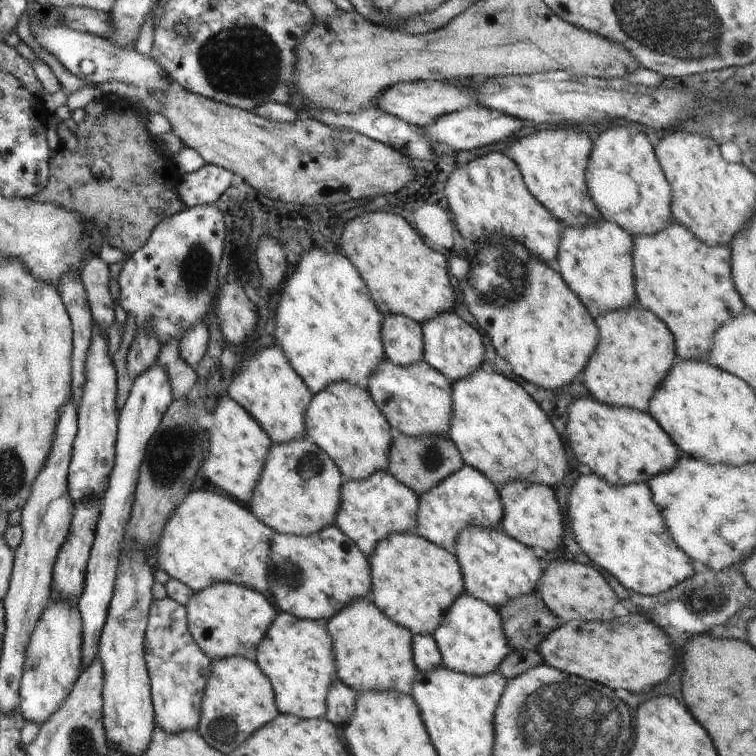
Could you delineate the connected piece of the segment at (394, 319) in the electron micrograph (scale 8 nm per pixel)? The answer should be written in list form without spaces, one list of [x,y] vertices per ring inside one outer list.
[[[384,315],[381,337],[385,357],[394,365],[408,367],[424,360],[421,325],[403,315]]]

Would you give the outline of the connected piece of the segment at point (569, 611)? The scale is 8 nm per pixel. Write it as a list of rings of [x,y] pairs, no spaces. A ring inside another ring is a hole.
[[[547,560],[544,562],[543,574],[536,582],[534,592],[540,594],[545,606],[565,622],[571,620],[609,621],[615,618],[613,608],[618,598],[611,590],[604,576],[593,566],[580,562],[564,560]]]

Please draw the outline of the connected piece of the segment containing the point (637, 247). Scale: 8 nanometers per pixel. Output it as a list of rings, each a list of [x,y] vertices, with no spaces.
[[[676,221],[670,222],[660,233],[653,236],[634,235],[633,272],[638,305],[652,312],[672,334],[678,359],[708,362],[718,328],[744,315],[748,307],[742,303],[735,290],[731,274],[731,251],[726,245],[708,247],[694,234]]]

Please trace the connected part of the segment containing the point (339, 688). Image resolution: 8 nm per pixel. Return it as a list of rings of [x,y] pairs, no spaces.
[[[339,679],[334,680],[331,686],[328,686],[326,694],[327,714],[326,719],[333,725],[343,726],[346,722],[352,720],[354,710],[356,710],[357,693],[350,689]]]

